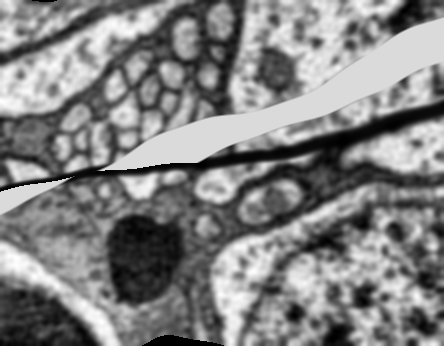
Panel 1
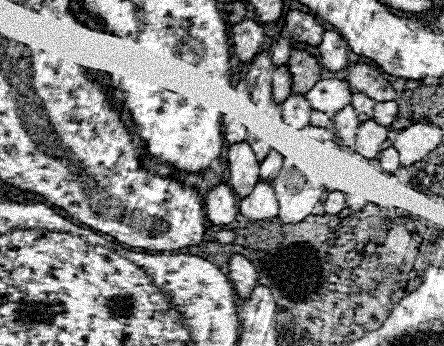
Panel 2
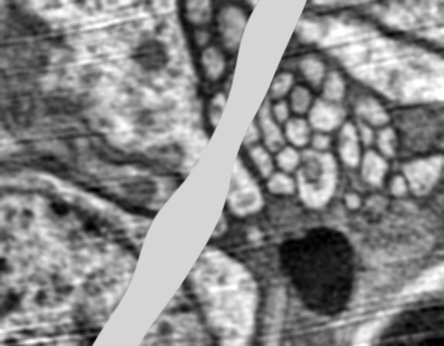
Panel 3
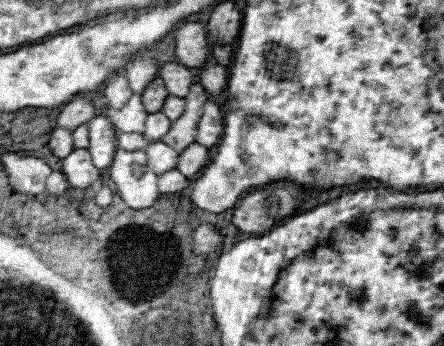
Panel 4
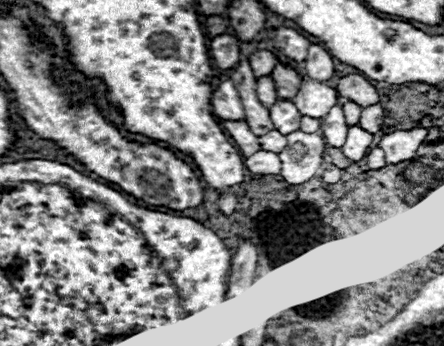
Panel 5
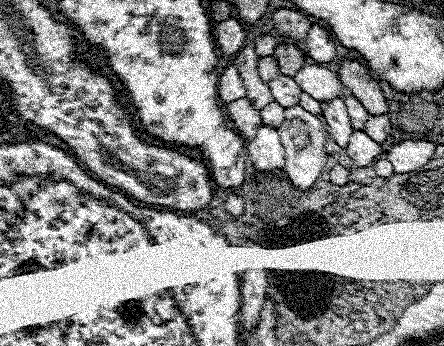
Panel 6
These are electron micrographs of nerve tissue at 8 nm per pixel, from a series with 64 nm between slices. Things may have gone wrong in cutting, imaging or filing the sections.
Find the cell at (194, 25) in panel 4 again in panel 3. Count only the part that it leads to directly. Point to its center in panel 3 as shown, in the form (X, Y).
(232, 24)

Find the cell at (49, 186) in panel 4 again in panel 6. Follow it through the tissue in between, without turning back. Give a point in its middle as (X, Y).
(383, 167)

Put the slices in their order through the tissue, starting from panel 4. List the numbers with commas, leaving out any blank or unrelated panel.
4, 1, 3, 5, 6, 2

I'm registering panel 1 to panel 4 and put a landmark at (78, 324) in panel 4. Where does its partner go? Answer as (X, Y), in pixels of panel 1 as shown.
(82, 327)

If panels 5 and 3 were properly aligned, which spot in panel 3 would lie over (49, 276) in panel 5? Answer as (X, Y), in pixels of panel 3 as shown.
(34, 280)

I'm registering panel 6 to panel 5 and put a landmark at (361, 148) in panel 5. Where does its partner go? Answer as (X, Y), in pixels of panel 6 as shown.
(369, 158)

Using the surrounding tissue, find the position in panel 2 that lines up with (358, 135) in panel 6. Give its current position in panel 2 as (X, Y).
(365, 128)

